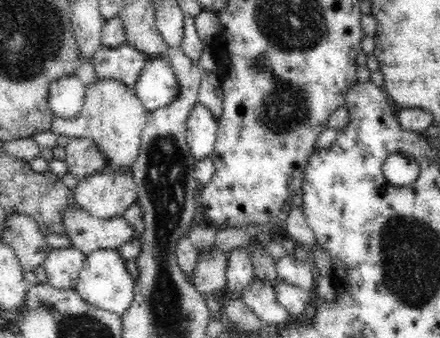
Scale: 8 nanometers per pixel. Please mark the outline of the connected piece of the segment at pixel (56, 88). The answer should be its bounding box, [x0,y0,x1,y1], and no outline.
[48,75,85,118]

